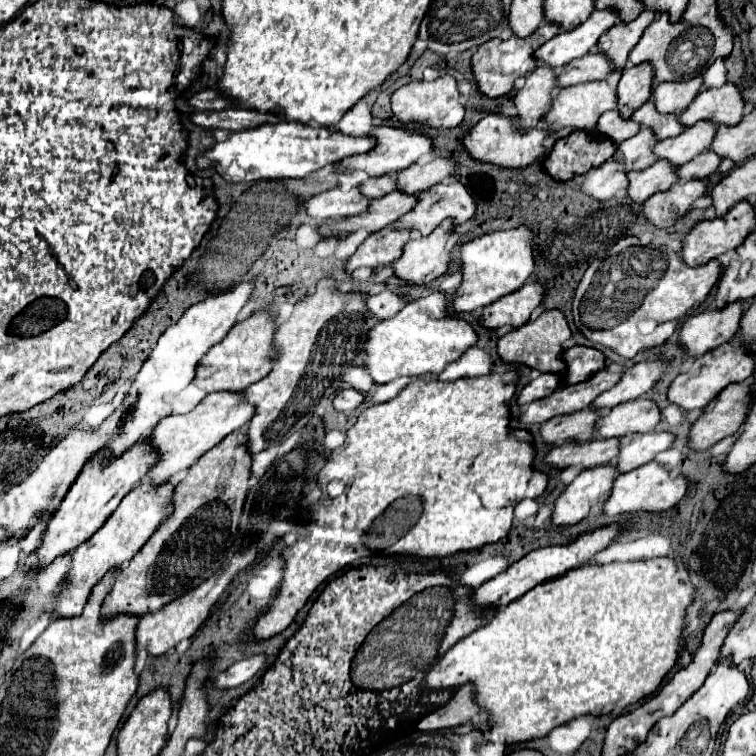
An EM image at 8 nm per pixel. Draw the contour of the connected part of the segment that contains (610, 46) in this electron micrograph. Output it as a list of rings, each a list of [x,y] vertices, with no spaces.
[[[644,10],[636,20],[632,20],[630,24],[614,24],[600,40],[598,40],[598,50],[604,52],[612,64],[616,66],[618,72],[624,70],[626,66],[626,58],[628,58],[628,52],[638,44],[642,32],[646,30],[646,26],[650,22],[654,22],[656,14],[650,12],[650,10]]]

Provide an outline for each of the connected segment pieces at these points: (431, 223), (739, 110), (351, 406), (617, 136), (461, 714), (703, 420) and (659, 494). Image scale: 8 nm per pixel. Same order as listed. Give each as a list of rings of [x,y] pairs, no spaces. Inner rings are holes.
[[[460,180],[436,184],[434,188],[420,192],[418,198],[420,202],[398,222],[398,228],[410,228],[420,234],[430,234],[448,216],[456,220],[456,226],[462,226],[476,212],[474,196],[466,192],[466,186]]]
[[[726,82],[720,88],[702,90],[694,102],[682,112],[680,122],[684,126],[692,126],[696,120],[714,120],[716,124],[738,124],[744,116],[744,98],[742,90]]]
[[[348,388],[348,390],[342,390],[336,398],[334,398],[334,408],[338,412],[344,412],[344,414],[350,414],[354,412],[360,404],[364,402],[364,394],[354,390],[354,388]]]
[[[608,110],[608,112],[604,112],[604,116],[598,120],[596,130],[602,132],[604,136],[608,136],[612,142],[618,144],[618,142],[624,142],[626,138],[634,136],[634,134],[640,130],[640,124],[634,124],[630,118],[624,120],[618,110]]]
[[[470,684],[458,686],[454,692],[448,694],[448,698],[442,700],[442,706],[438,712],[432,712],[418,724],[419,731],[439,731],[440,728],[456,728],[464,722],[468,722],[472,716],[480,712],[478,704],[474,704],[474,696],[470,696]]]
[[[750,380],[742,384],[730,384],[720,396],[706,406],[704,414],[694,422],[690,430],[690,442],[694,450],[706,450],[722,438],[736,434],[746,420],[746,408],[750,408]]]
[[[650,462],[640,468],[634,468],[630,472],[624,472],[616,478],[612,496],[608,498],[604,512],[608,516],[622,516],[622,514],[640,514],[640,512],[664,512],[670,510],[674,504],[680,502],[680,498],[686,494],[688,488],[688,476],[678,474],[676,478],[670,478],[670,470],[660,462]]]

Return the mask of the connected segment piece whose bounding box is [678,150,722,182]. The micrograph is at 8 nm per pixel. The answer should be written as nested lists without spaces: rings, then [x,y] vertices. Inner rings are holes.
[[[706,150],[706,152],[698,154],[694,160],[686,162],[686,164],[678,170],[680,182],[692,180],[692,178],[708,178],[712,172],[718,170],[720,164],[722,164],[722,156],[718,156],[716,152]]]

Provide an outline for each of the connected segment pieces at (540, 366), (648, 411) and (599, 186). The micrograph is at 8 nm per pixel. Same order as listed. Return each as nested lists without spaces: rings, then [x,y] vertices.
[[[554,308],[554,310],[540,314],[536,320],[530,320],[526,324],[506,332],[498,340],[498,354],[504,362],[510,362],[510,364],[530,366],[530,368],[536,368],[540,372],[564,372],[566,362],[562,360],[562,352],[564,352],[562,346],[570,338],[572,338],[572,330],[568,326],[564,312],[560,308]]]
[[[640,396],[636,400],[628,400],[626,404],[618,404],[612,408],[600,422],[598,434],[600,438],[626,436],[632,432],[652,432],[660,422],[660,408],[654,400]]]
[[[610,158],[602,166],[590,168],[582,176],[580,184],[582,184],[582,190],[596,200],[618,197],[618,199],[624,198],[624,204],[629,204],[631,200],[627,195],[629,184],[627,176],[626,168],[622,168],[622,160]]]

